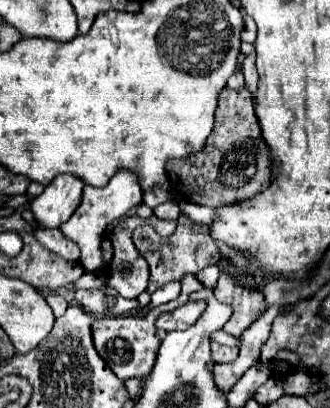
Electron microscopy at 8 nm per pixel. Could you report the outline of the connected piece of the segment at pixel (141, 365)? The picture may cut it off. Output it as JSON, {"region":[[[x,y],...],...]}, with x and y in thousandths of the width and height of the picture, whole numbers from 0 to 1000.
{"region":[[[527,735],[473,755],[455,755],[442,775],[352,775],[352,779],[303,779],[279,794],[279,824],[285,824],[285,848],[297,858],[297,868],[309,873],[309,882],[339,902],[339,912],[364,926],[364,931],[388,931],[388,926],[436,926],[455,917],[467,887],[473,887],[473,868],[479,868],[479,848],[497,833],[503,814],[473,804],[473,779],[497,765],[515,765],[539,750],[552,750],[558,735]]]}

